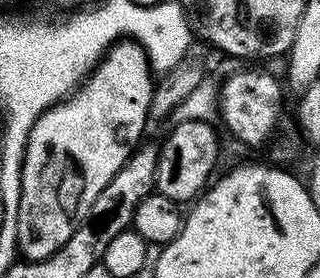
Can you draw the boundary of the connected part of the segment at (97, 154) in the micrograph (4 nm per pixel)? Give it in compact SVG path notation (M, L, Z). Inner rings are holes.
M129 40L115 42L103 54L101 62L87 76L86 81L73 94L63 98L62 101L50 107L49 110L45 110L34 121L34 126L30 129L30 134L26 138L26 151L24 152L24 160L22 161L20 208L18 209L18 253L23 259L31 262L43 262L45 258L55 254L74 235L76 228L80 228L91 217L92 211L97 207L98 200L102 197L104 188L112 180L112 176L116 176L116 172L120 172L122 165L130 161L131 154L134 153L139 143L143 141L144 135L142 133L145 132L146 122L148 123L148 119L150 118L150 101L152 100L156 83L154 78L150 79L150 74L152 75L150 59L146 57L146 51L138 43Z

